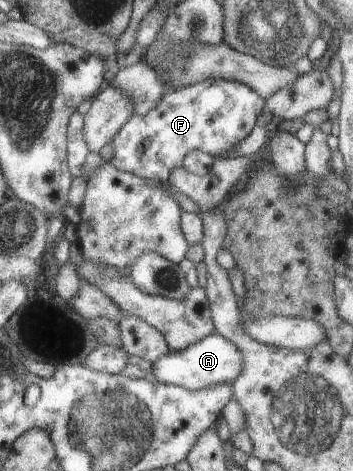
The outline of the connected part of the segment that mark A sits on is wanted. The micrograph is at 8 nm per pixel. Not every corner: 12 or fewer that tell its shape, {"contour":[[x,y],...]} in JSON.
{"contour":[[211,333],[151,362],[151,379],[204,390],[241,373],[241,354]]}

